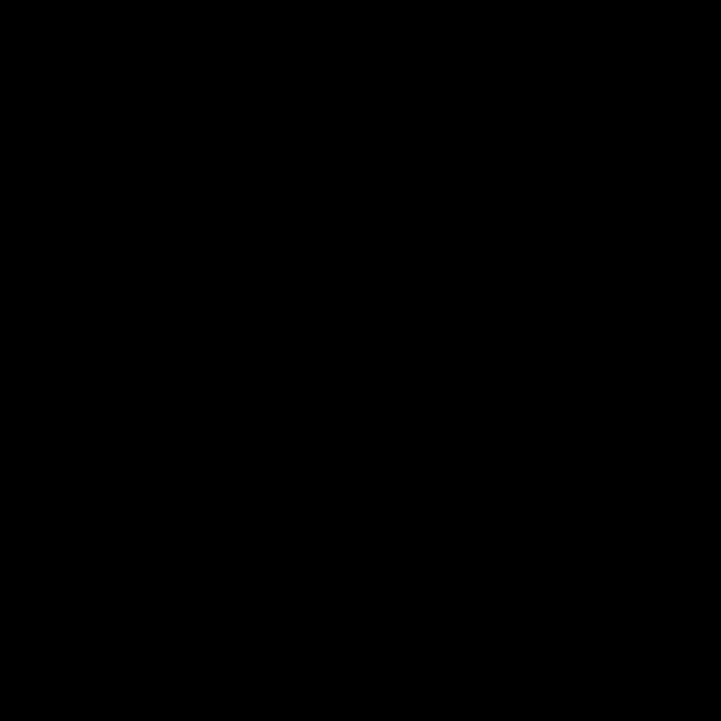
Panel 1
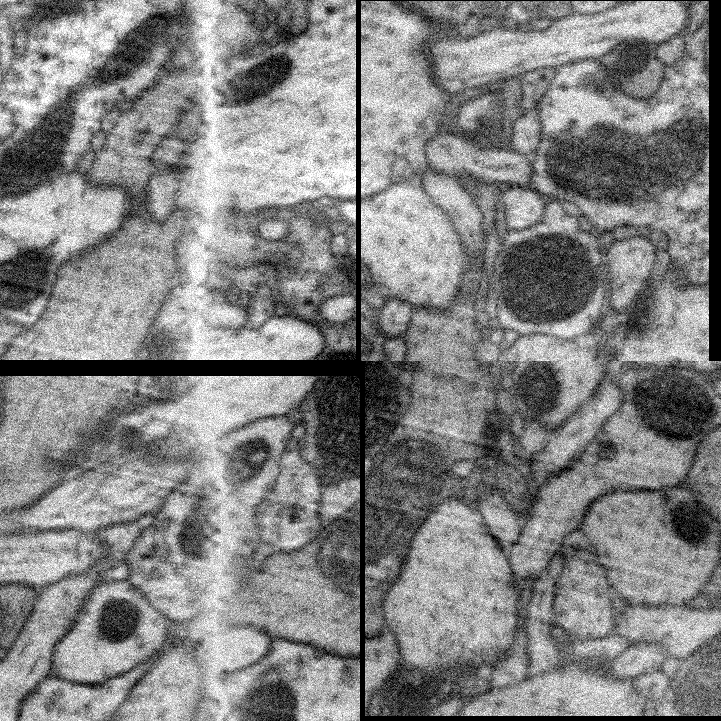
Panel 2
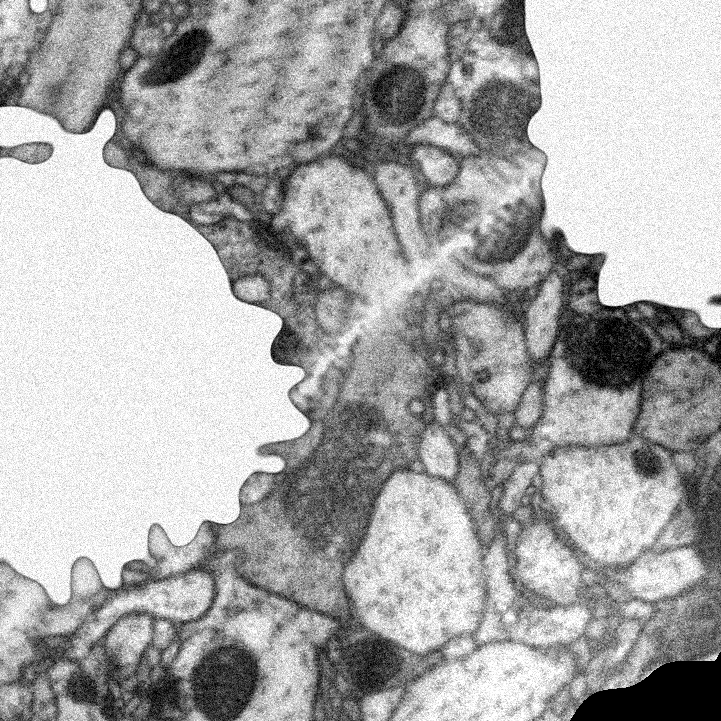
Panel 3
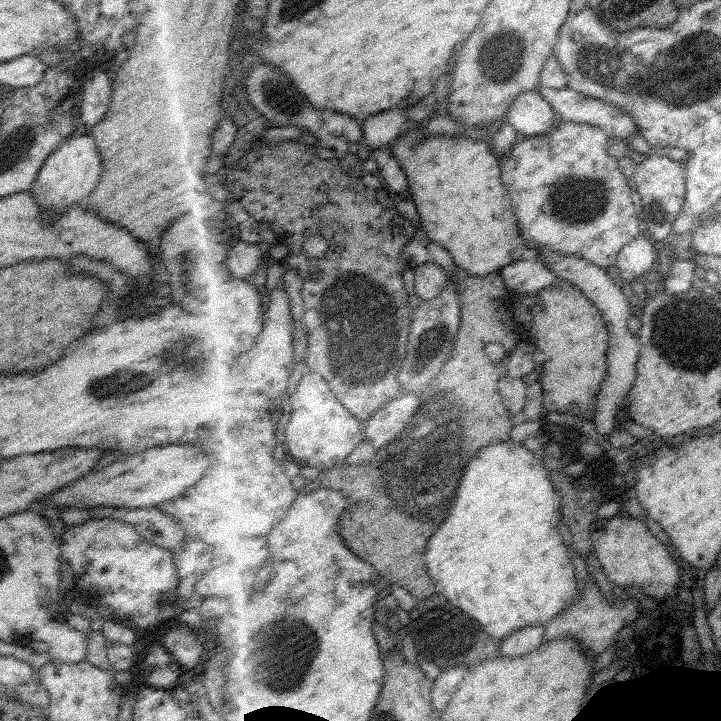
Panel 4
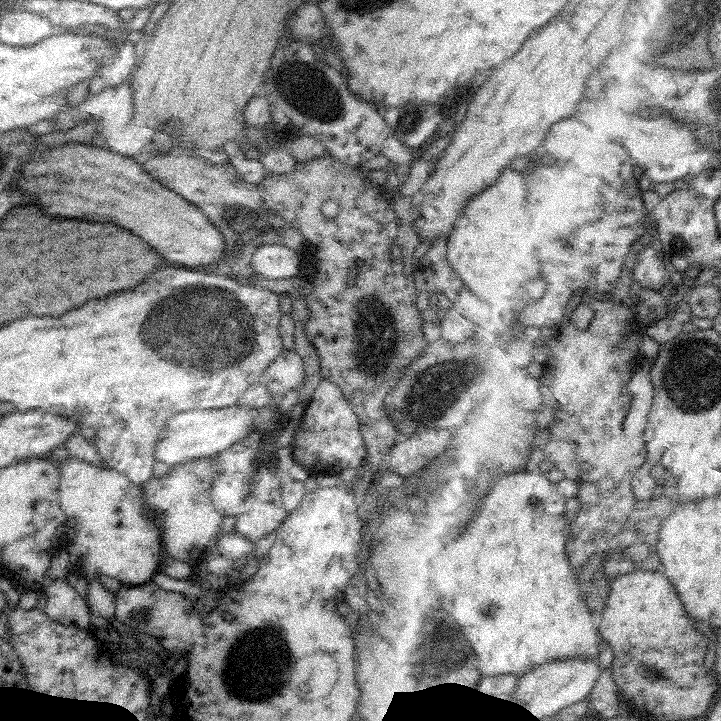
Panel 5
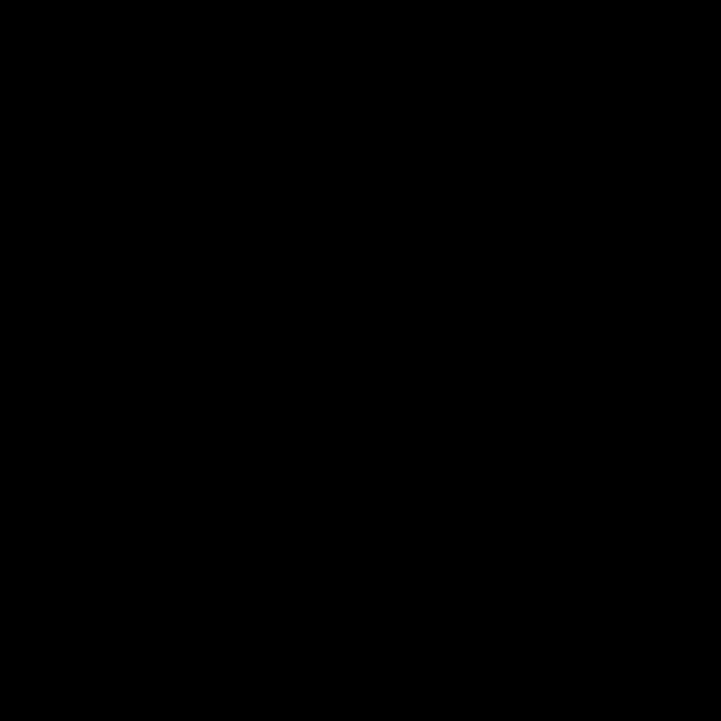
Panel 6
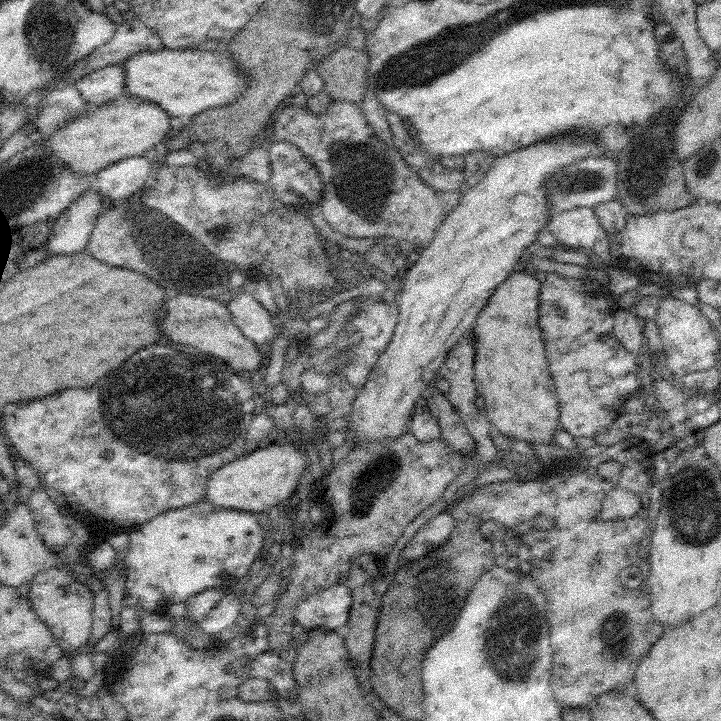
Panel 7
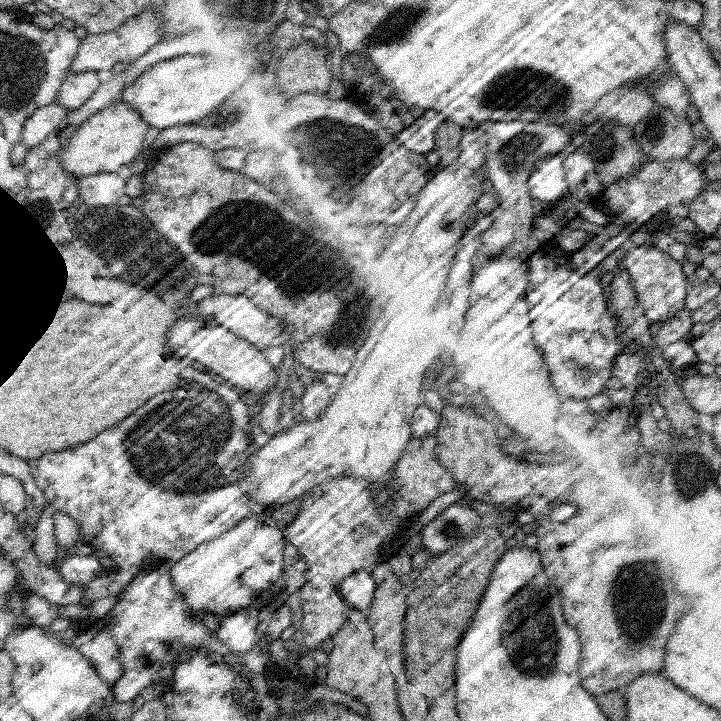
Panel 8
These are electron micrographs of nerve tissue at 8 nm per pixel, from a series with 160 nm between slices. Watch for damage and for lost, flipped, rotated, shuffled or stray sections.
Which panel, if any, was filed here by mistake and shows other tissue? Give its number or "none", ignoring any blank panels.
none

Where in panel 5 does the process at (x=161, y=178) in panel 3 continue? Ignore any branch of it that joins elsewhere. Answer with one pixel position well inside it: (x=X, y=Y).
(x=365, y=333)

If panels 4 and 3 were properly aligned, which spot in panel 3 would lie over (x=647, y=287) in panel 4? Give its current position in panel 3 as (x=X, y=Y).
(x=564, y=317)

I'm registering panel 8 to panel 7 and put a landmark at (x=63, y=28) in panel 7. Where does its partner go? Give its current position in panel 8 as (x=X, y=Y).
(x=23, y=50)

